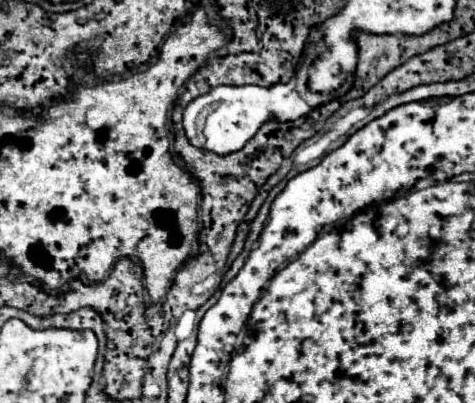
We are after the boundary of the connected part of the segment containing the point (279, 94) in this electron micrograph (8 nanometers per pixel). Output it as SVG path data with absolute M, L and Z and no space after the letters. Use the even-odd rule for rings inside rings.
M295 80L289 84L277 84L271 88L257 88L257 86L217 86L209 94L195 98L183 114L183 126L189 142L197 148L207 148L213 150L215 154L229 154L235 150L241 150L249 138L259 130L263 122L267 122L271 116L277 120L293 120L299 118L301 114L307 114L311 108L299 98L295 90ZM207 106L221 106L221 144L205 144L203 142L203 122L199 120L199 114Z

